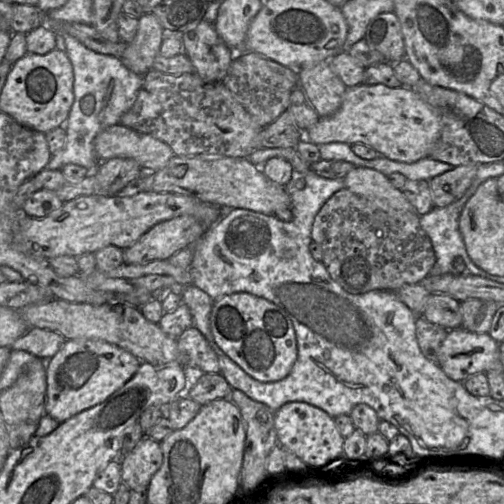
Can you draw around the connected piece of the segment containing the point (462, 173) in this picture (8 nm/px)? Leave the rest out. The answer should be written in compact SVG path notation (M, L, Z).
M478 165L456 166L450 171L427 180L435 207L446 207L459 200L471 186Z

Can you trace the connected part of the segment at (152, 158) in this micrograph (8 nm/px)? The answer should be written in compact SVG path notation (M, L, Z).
M121 124L101 131L94 139L94 150L100 161L132 158L139 163L142 173L160 170L174 156L165 142Z

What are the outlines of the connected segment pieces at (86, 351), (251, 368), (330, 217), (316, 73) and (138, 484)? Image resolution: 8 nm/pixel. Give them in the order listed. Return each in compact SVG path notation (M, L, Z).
M66 340L62 348L46 363L45 415L61 424L80 412L99 405L122 388L137 373L141 363L130 352L103 340Z
M241 292L215 300L210 325L219 348L259 382L284 379L297 360L297 341L291 319L284 310L264 298Z
M346 188L336 192L322 206L322 208L315 217L312 226L311 236L312 240L318 243L322 247L323 251L322 263L327 269L330 277L350 294L363 294L373 290L397 291L399 288L401 288L404 285L421 283L421 281L429 275L436 261L431 240L427 235L427 233L421 227L420 216L415 211L406 212L406 211L395 210L383 200L369 199L363 196L359 196L352 193L350 190Z
M329 60L296 69L299 86L320 118L334 114L342 105L347 87L331 70Z
M144 437L130 453L117 460L120 460L122 482L131 491L143 491L162 466L163 453L159 442Z

